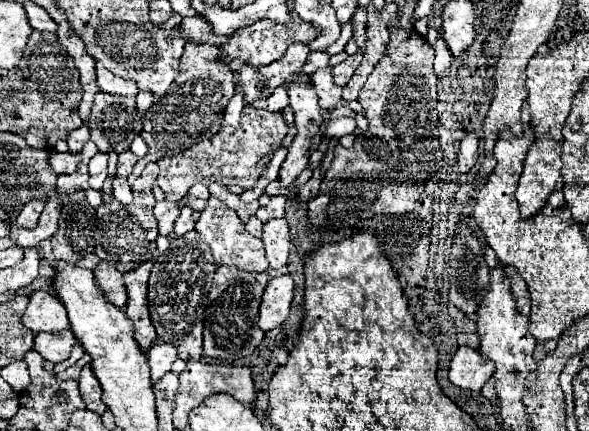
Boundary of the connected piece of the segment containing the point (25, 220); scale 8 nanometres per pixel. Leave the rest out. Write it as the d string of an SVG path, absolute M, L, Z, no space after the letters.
M44 198L44 200L32 200L32 202L28 202L28 204L22 208L22 212L18 214L16 226L20 226L20 228L34 228L34 226L38 224L38 218L40 218L46 202L48 202L46 198Z

